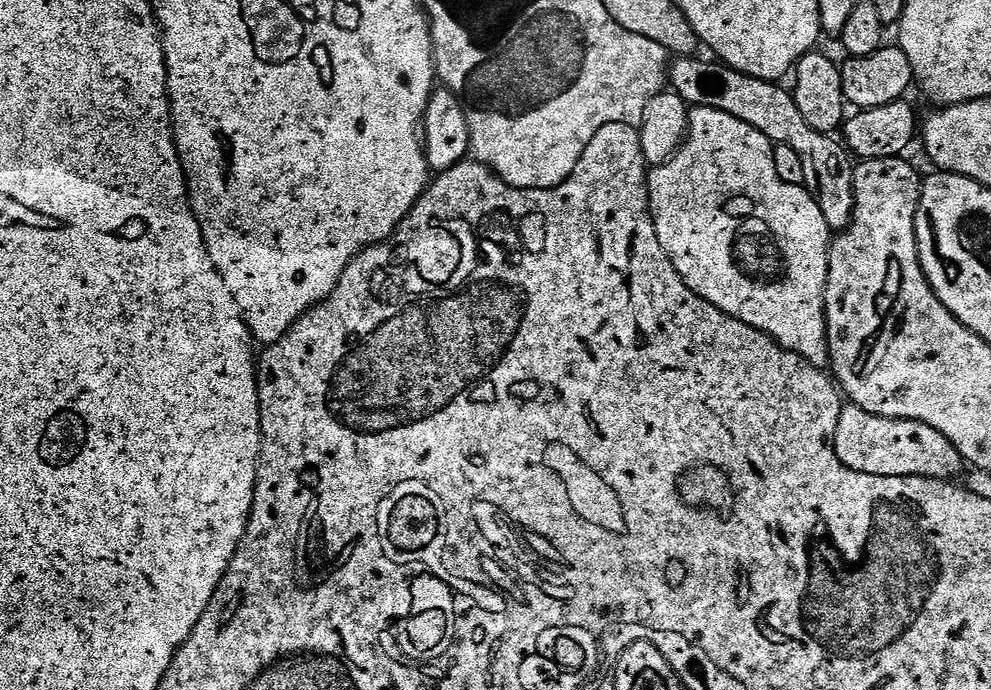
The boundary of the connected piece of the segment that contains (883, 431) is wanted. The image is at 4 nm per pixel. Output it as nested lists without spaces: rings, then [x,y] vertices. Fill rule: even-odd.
[[[845,406],[838,418],[836,453],[850,470],[875,476],[925,476],[951,481],[966,468],[959,450],[938,430],[917,420],[891,420],[855,406]]]

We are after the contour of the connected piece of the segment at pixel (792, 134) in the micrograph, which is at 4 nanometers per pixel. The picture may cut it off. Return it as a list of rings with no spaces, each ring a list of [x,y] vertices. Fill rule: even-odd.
[[[676,58],[671,61],[671,91],[677,92],[690,106],[722,110],[754,126],[762,134],[766,134],[773,145],[785,144],[798,150],[810,165],[814,180],[816,176],[815,191],[818,193],[820,209],[829,229],[836,234],[843,232],[852,222],[852,211],[856,205],[856,169],[849,149],[839,139],[836,141],[831,135],[814,130],[814,126],[810,126],[810,122],[806,122],[806,118],[802,116],[802,110],[796,104],[796,97],[789,89],[787,92],[768,80],[759,80],[756,77],[759,75],[749,74],[739,68],[730,68],[723,62],[711,64],[708,60],[696,59]]]

